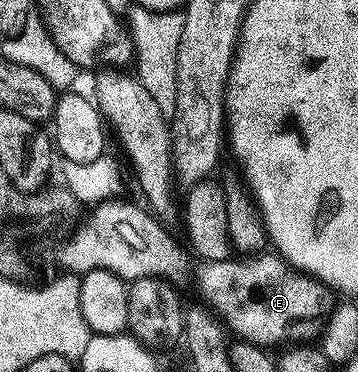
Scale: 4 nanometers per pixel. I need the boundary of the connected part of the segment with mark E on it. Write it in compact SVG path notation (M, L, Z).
M267 253L244 257L242 259L244 262L235 262L236 260L225 262L200 261L197 278L199 290L205 298L203 300L209 303L215 317L236 339L251 342L260 348L272 348L271 346L279 345L282 347L290 342L299 344L307 340L303 338L311 338L314 334L316 337L321 330L321 319L332 309L332 291L322 282L316 280L314 276L304 274L302 270L289 265L284 258L279 257L278 253Z

